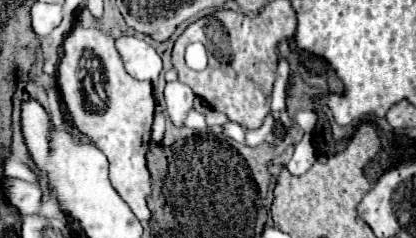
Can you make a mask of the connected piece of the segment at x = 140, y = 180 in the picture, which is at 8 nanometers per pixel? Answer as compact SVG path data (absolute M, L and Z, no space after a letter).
M75 24L63 42L63 58L57 68L57 84L67 104L67 114L77 130L89 138L109 160L109 178L117 194L127 202L131 212L143 222L151 218L147 196L151 192L145 154L151 140L151 124L155 100L151 82L137 80L127 74L119 52L113 46L113 36L101 28L83 28Z

